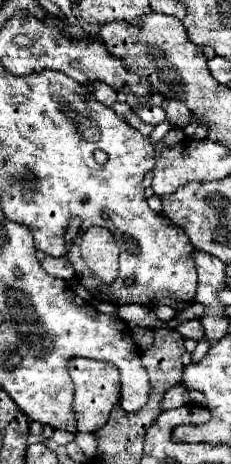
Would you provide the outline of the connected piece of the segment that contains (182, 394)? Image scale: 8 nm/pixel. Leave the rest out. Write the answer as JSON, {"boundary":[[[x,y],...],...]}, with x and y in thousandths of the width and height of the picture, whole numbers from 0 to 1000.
{"boundary":[[[762,832],[753,841],[719,841],[710,858],[701,858],[701,884],[745,884],[745,879],[779,879],[797,871],[814,871],[823,858],[814,858],[814,845],[797,832]]]}

